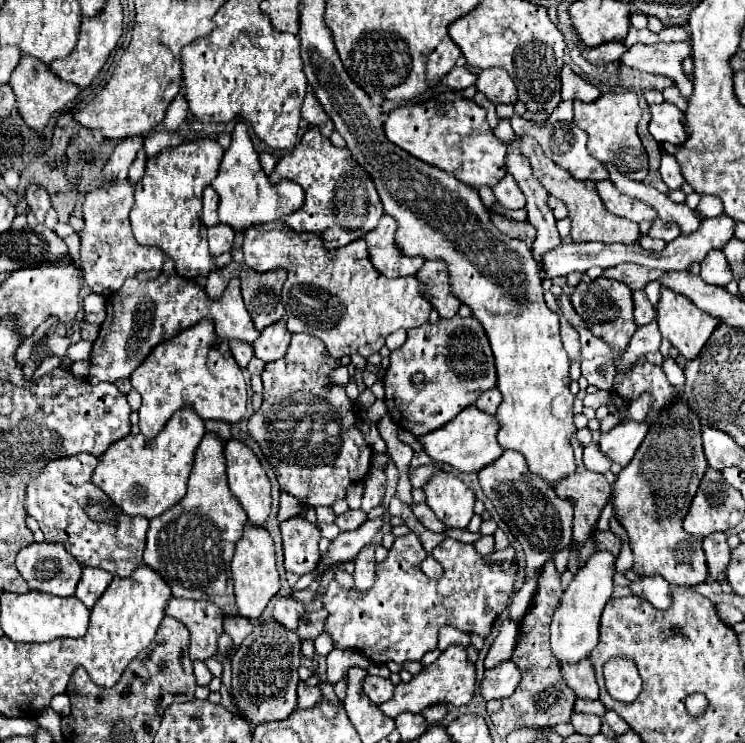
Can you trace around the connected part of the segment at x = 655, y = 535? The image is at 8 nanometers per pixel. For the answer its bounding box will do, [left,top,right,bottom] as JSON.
[613,394,709,586]

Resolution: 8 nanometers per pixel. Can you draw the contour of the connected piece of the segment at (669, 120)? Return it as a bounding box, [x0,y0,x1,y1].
[649,102,687,144]

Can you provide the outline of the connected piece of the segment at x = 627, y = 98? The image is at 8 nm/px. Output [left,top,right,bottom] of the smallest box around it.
[573,92,647,182]

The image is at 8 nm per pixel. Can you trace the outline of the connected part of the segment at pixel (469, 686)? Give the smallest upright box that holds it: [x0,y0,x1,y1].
[379,644,475,718]

